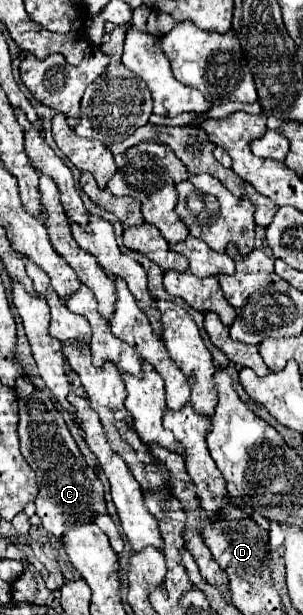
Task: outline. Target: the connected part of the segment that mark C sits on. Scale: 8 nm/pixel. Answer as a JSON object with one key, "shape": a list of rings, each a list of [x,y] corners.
{"shape":[[[26,377],[16,379],[16,397],[18,397],[18,437],[22,455],[36,473],[40,491],[36,497],[36,515],[42,519],[42,525],[48,533],[62,539],[68,523],[92,521],[98,513],[106,513],[104,505],[104,487],[96,477],[94,469],[84,461],[74,443],[64,417],[56,411],[50,397],[34,387]]]}

